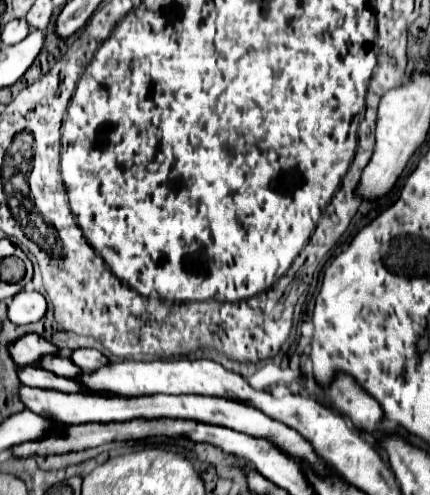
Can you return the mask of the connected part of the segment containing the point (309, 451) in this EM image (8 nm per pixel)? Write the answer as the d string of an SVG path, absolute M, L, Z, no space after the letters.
M24 387L20 389L20 399L22 403L42 415L42 417L52 417L56 421L62 421L66 425L80 425L80 423L112 423L112 421L130 421L134 417L146 417L146 419L156 419L156 417L172 417L172 419L194 419L210 425L224 425L230 429L236 429L240 433L248 433L252 437L266 439L280 447L286 455L304 459L314 471L324 473L326 463L314 453L312 445L294 429L288 425L282 425L280 421L270 419L262 411L230 401L224 397L204 397L204 395L150 395L150 397L92 397L92 395L80 395L80 393L60 393L52 389L34 389L34 387Z

